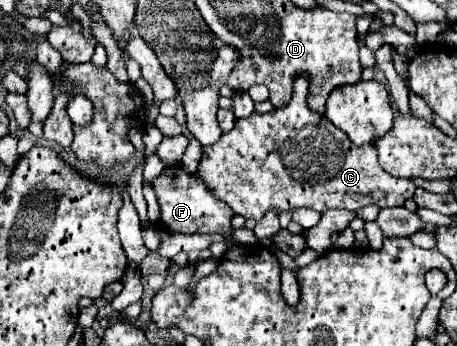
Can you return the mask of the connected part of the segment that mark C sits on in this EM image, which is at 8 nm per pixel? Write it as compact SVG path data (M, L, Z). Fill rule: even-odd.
M300 73L294 77L292 101L282 109L272 109L268 113L252 113L246 119L236 119L234 129L222 133L222 137L204 147L198 177L206 189L210 189L218 199L226 201L234 213L244 219L262 219L268 211L284 213L298 207L310 207L314 211L328 209L348 209L356 211L364 205L378 207L402 207L406 199L412 199L416 185L410 179L398 179L386 173L378 165L378 153L374 145L352 145L344 131L336 129L324 115L308 109L308 75Z

